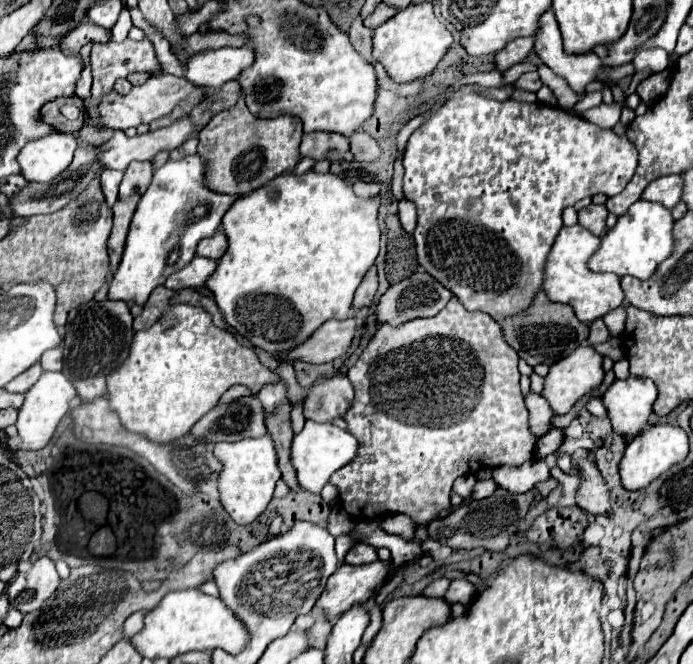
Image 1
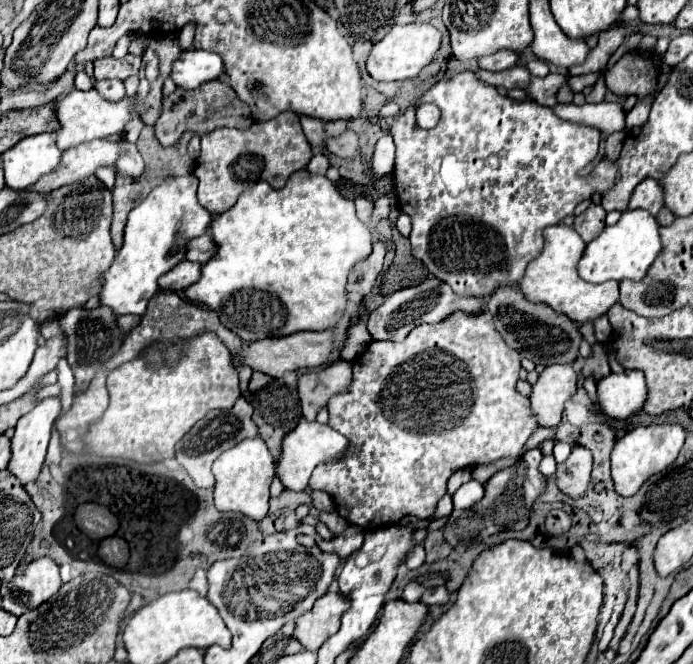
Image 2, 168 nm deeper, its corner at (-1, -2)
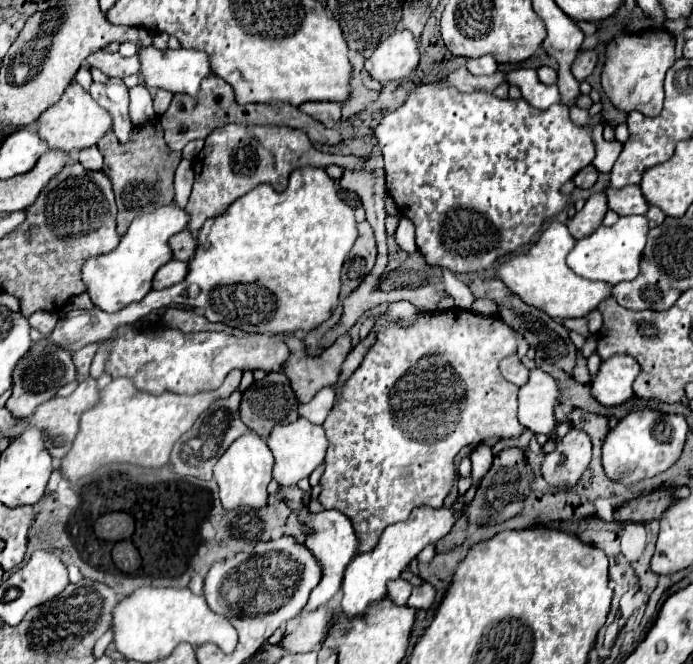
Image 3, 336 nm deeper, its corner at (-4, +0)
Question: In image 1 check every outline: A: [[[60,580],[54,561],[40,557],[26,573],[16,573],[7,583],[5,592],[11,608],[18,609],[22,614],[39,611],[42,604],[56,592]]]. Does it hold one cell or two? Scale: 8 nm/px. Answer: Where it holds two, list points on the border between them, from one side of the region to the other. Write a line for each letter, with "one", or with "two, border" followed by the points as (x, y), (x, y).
A: one

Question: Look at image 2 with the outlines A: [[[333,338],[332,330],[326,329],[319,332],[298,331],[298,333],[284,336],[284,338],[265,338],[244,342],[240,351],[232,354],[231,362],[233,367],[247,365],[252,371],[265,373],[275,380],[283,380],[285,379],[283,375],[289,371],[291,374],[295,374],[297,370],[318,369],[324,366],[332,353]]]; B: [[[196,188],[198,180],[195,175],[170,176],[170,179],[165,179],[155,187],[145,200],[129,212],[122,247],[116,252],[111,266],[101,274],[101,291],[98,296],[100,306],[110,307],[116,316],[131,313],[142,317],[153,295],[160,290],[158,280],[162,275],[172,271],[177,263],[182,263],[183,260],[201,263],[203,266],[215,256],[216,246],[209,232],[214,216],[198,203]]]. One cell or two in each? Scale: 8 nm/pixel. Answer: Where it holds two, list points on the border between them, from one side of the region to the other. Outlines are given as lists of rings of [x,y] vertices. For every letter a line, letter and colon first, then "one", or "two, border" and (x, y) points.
A: one
B: two, border (208, 231), (193, 237), (186, 244), (185, 259)

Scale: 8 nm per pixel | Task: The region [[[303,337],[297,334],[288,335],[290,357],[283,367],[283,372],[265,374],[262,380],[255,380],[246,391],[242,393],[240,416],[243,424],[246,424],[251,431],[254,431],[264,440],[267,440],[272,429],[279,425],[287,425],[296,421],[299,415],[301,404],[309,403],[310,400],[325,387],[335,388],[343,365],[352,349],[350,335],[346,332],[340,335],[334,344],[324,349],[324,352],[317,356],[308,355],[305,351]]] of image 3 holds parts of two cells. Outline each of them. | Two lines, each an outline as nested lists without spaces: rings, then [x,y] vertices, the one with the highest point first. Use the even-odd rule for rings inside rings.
[[[346,332],[344,335],[340,335],[334,344],[324,349],[324,352],[317,356],[308,355],[305,351],[305,343],[303,337],[297,334],[288,335],[288,344],[290,348],[290,357],[287,360],[287,364],[283,367],[283,373],[288,377],[292,388],[295,389],[296,396],[300,401],[300,404],[309,403],[310,400],[325,387],[335,388],[339,378],[341,378],[341,372],[343,365],[347,363],[347,358],[352,349],[352,343],[350,343],[350,335]]]
[[[283,372],[265,374],[262,380],[255,380],[246,391],[242,393],[240,416],[243,424],[254,431],[264,440],[267,440],[272,429],[279,425],[287,425],[296,421],[301,404],[292,388],[290,380]]]

